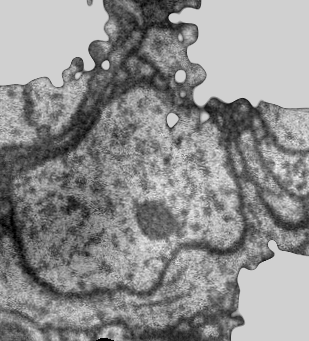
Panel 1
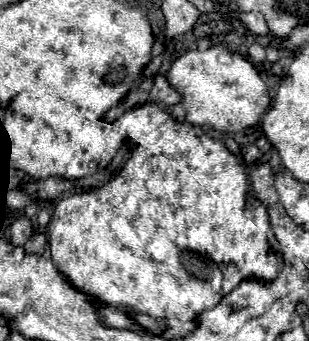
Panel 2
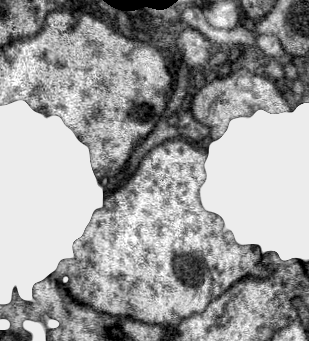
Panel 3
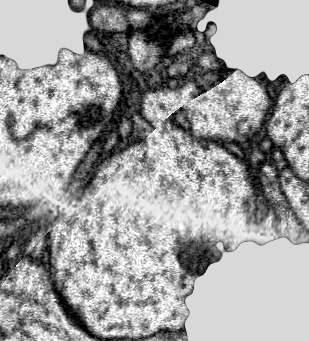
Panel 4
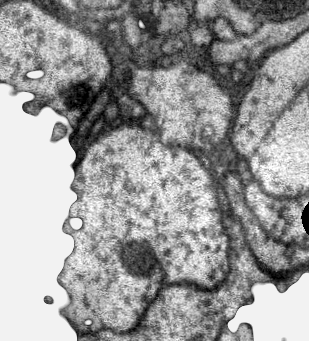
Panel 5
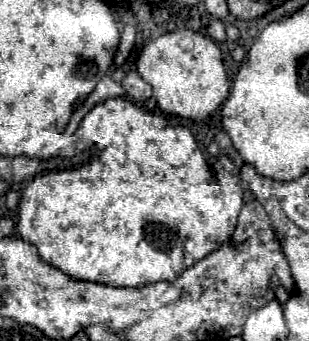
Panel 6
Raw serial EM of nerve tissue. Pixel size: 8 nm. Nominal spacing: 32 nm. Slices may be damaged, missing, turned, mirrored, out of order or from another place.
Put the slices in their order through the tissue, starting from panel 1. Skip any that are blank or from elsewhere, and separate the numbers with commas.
1, 5, 4, 2, 3, 6

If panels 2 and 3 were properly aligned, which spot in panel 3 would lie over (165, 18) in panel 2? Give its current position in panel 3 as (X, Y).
(178, 53)

